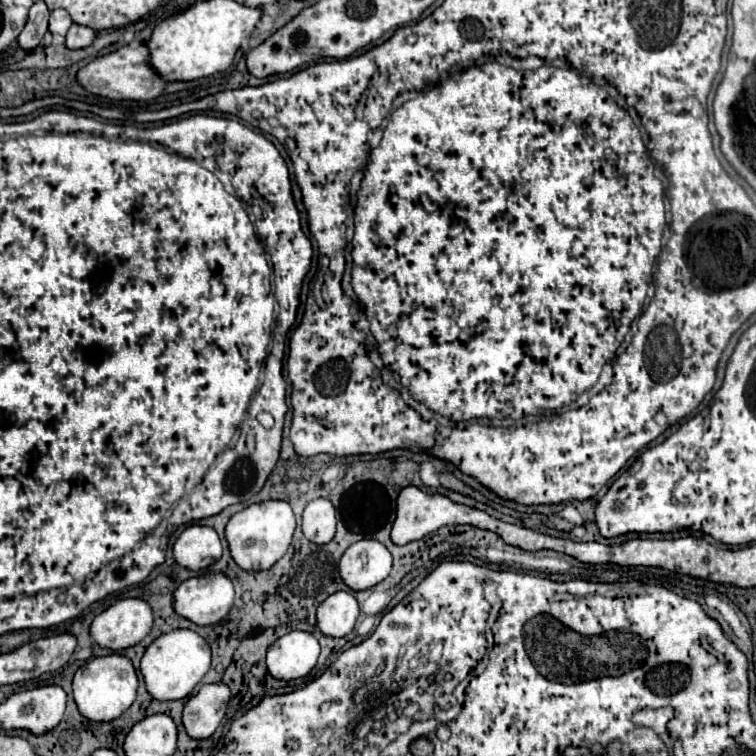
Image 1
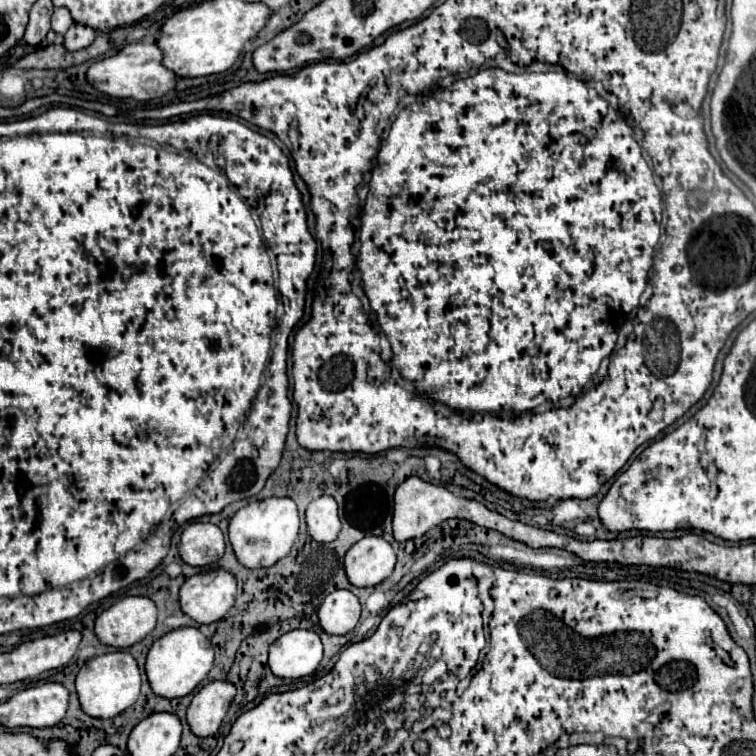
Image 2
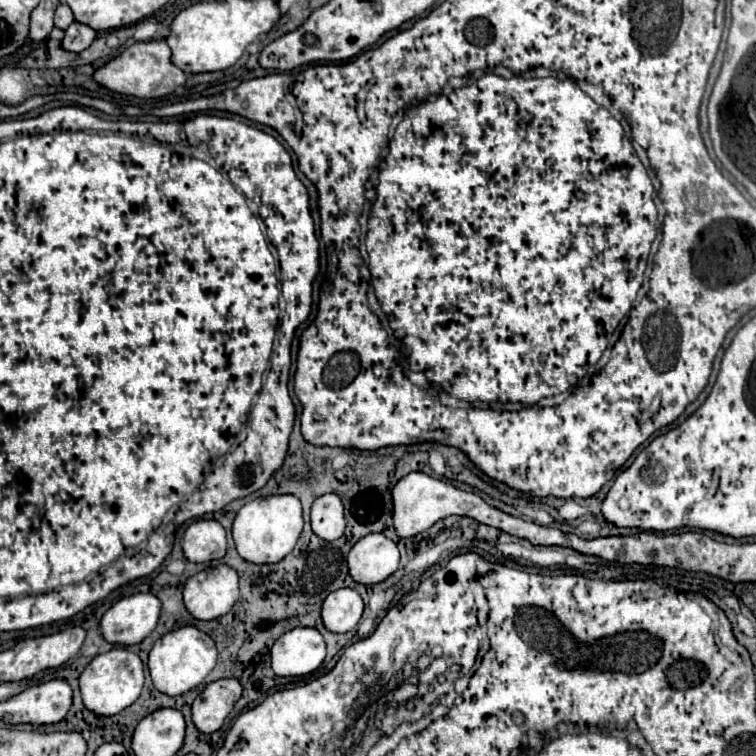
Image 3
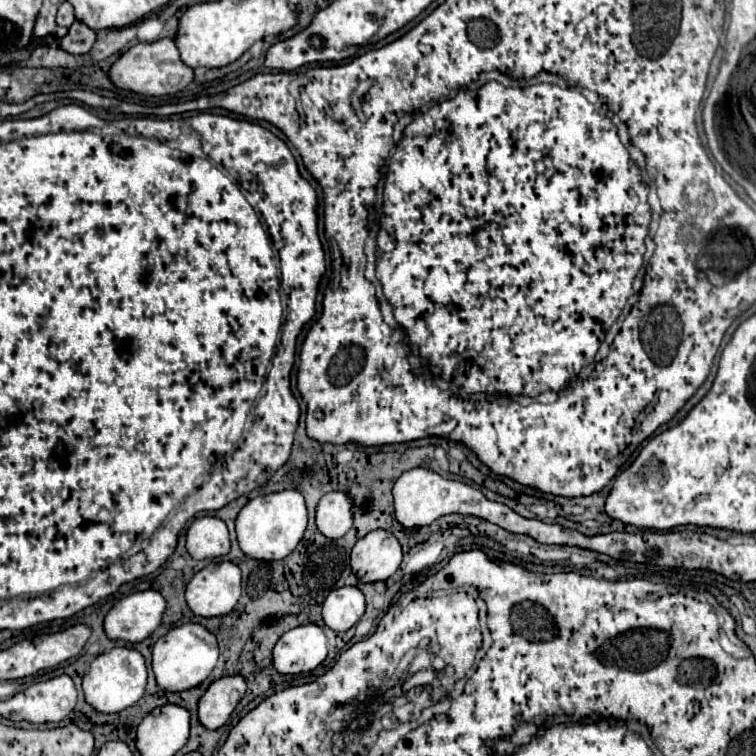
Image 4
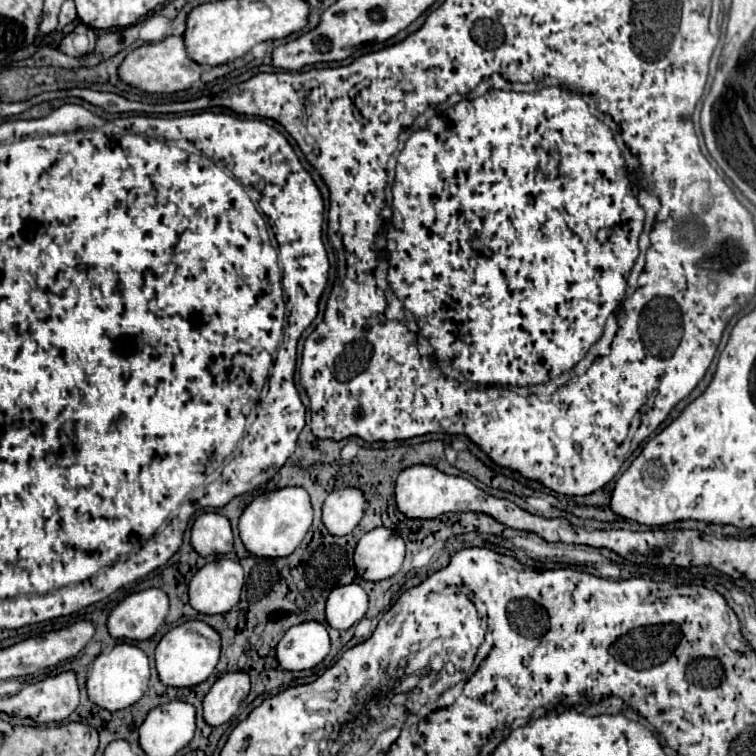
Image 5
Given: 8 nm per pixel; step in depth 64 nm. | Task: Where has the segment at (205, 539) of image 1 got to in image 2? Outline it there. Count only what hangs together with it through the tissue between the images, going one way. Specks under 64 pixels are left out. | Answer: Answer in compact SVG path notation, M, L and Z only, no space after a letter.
M192 522L184 528L180 556L190 566L208 566L224 556L224 534L216 524Z

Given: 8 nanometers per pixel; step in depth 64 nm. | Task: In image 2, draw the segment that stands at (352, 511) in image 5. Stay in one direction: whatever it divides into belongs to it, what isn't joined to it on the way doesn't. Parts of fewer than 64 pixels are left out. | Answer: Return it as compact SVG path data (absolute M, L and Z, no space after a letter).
M320 496L310 502L306 510L308 532L316 542L332 542L336 540L342 524L338 516L338 504L332 496Z

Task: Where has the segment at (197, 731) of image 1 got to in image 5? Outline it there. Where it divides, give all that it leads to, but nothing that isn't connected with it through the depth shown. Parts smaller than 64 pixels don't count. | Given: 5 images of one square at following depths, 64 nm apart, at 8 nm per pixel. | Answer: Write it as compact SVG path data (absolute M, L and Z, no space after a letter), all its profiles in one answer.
M230 672L220 676L212 690L204 698L204 720L210 726L220 726L228 722L240 704L246 700L250 692L250 676L248 672Z

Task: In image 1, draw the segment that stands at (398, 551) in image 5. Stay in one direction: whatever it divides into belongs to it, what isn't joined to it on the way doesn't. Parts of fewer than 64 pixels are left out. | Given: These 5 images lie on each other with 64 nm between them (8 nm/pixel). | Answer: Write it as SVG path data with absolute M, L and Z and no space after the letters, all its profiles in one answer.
M378 540L352 544L340 560L340 576L352 590L366 590L382 582L392 570L392 554Z

